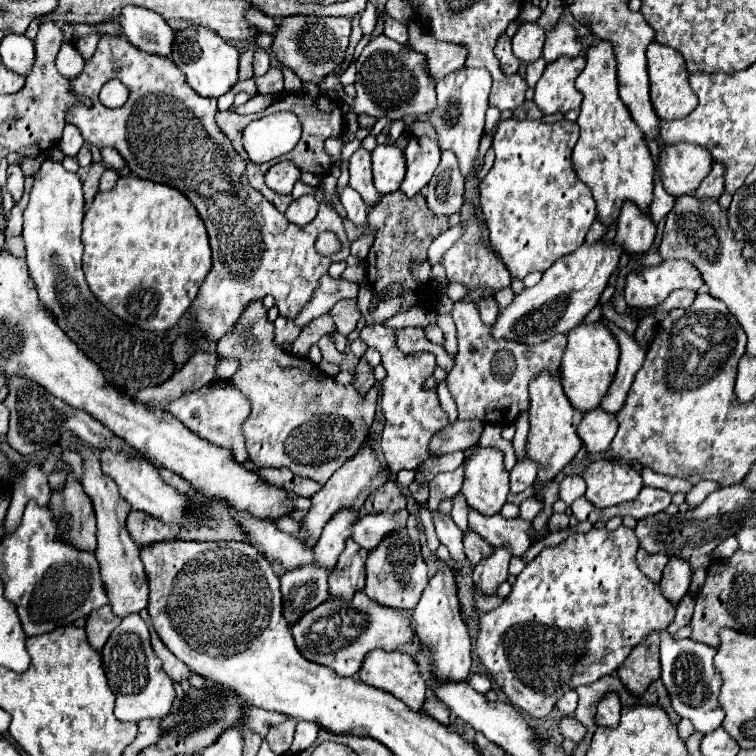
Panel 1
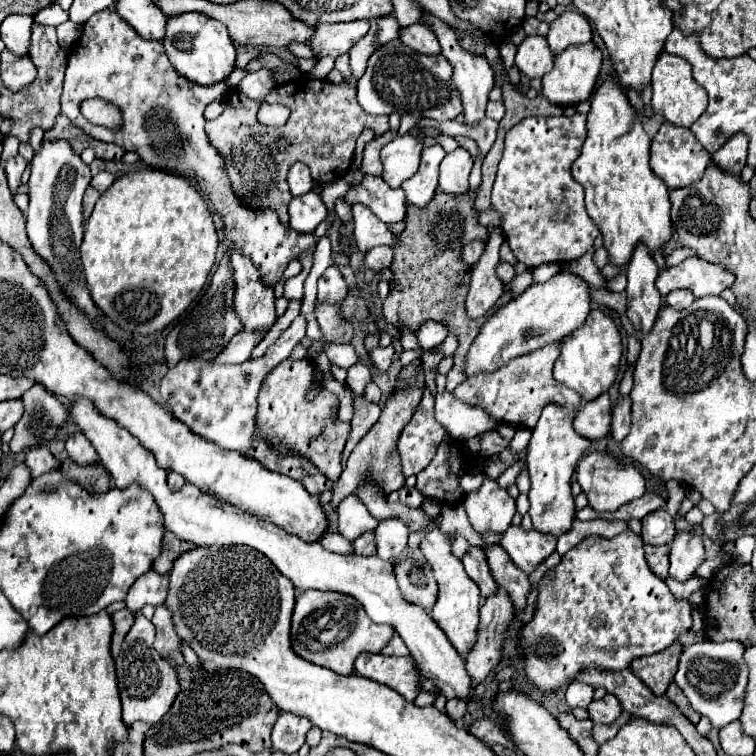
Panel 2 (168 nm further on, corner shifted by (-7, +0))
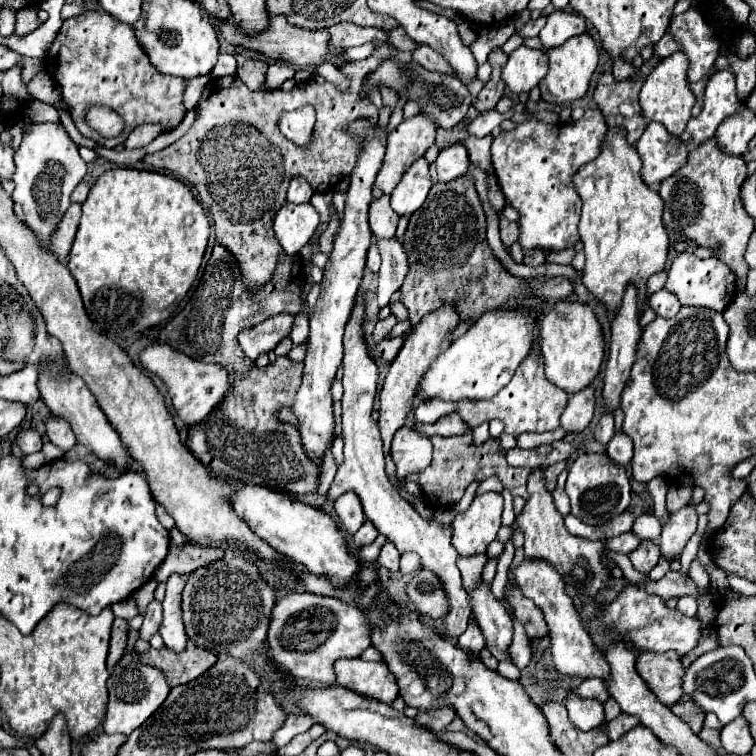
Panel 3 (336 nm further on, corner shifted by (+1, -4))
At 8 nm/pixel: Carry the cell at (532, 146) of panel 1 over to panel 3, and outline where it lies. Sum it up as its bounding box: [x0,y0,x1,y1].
[492,108,608,250]

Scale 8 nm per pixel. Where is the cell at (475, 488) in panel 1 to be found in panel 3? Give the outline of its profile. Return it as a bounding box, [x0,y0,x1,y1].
[452,492,502,556]

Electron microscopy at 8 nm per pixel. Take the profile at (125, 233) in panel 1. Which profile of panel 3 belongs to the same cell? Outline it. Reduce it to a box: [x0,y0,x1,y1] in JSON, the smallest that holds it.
[68,168,210,338]

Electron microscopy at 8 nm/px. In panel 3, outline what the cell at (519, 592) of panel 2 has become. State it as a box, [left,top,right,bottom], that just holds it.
[504,586,550,640]

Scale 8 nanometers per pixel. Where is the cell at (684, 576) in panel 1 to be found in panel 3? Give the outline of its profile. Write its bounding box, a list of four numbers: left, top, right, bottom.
[660,502,698,558]

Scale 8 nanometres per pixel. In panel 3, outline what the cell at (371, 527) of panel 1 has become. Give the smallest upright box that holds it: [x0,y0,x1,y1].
[378,542,400,572]

